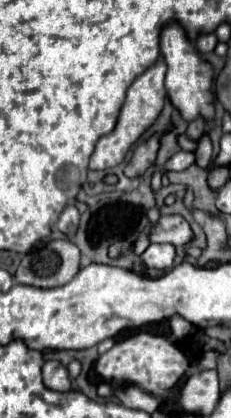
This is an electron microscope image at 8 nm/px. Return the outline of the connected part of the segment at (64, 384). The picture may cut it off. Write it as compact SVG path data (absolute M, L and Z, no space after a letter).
M46 361L42 367L42 379L52 391L70 391L70 375L60 361Z

